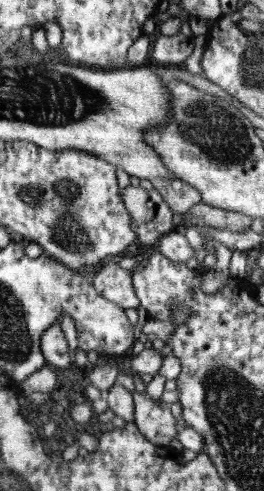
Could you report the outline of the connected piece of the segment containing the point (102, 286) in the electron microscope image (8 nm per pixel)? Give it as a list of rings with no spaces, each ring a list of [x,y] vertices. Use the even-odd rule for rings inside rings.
[[[118,263],[103,265],[93,279],[98,293],[122,309],[138,309],[140,301],[132,283],[132,272]]]

